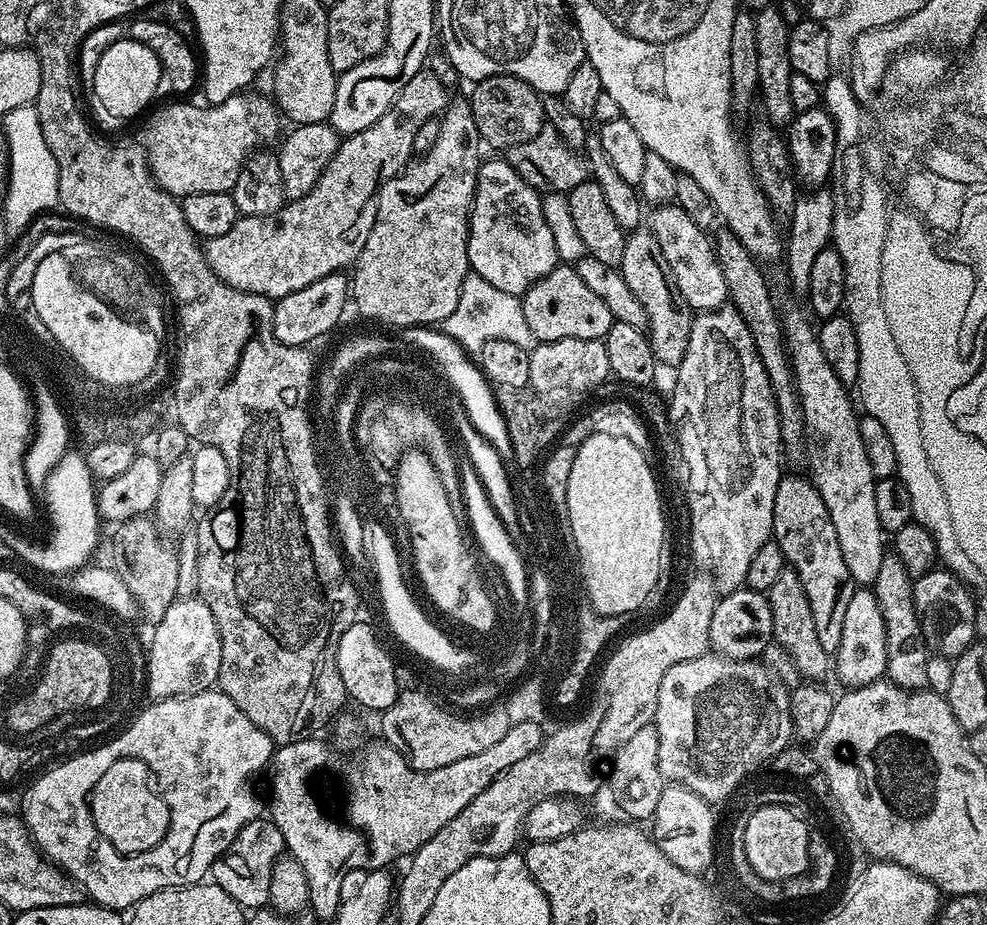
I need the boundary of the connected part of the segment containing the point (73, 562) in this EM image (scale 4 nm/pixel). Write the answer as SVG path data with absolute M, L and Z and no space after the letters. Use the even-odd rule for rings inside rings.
M81 452L66 453L54 466L52 476L46 482L44 490L44 503L52 510L55 523L56 536L50 546L44 546L42 550L36 546L28 546L20 542L18 538L8 536L4 546L12 553L18 548L26 558L30 558L34 564L48 568L48 570L66 570L72 566L78 566L86 556L91 556L97 551L99 526L102 521L97 514L96 502L96 478L89 468L87 457Z

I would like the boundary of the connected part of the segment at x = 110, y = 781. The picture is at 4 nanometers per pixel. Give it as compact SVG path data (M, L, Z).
M124 756L111 764L90 793L90 807L97 835L116 848L124 848L120 850L147 850L160 844L169 828L169 806L157 790L152 771L141 759Z

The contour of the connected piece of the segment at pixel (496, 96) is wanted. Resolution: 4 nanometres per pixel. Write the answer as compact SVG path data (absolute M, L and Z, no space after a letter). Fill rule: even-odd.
M491 76L485 80L475 81L476 88L470 95L474 122L478 126L478 134L485 145L507 150L514 146L522 146L522 142L530 142L538 130L544 125L544 96L533 90L522 78L513 76Z

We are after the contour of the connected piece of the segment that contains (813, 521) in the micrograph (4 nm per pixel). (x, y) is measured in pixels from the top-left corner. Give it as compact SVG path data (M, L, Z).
M781 475L778 494L774 494L771 539L782 550L791 571L798 574L802 590L806 590L806 598L810 598L810 614L814 614L814 631L818 634L818 642L822 642L822 650L836 653L838 642L842 642L842 626L850 594L856 592L858 585L852 580L850 570L846 570L834 522L830 522L830 510L826 510L822 494L818 494L816 485L807 475Z

